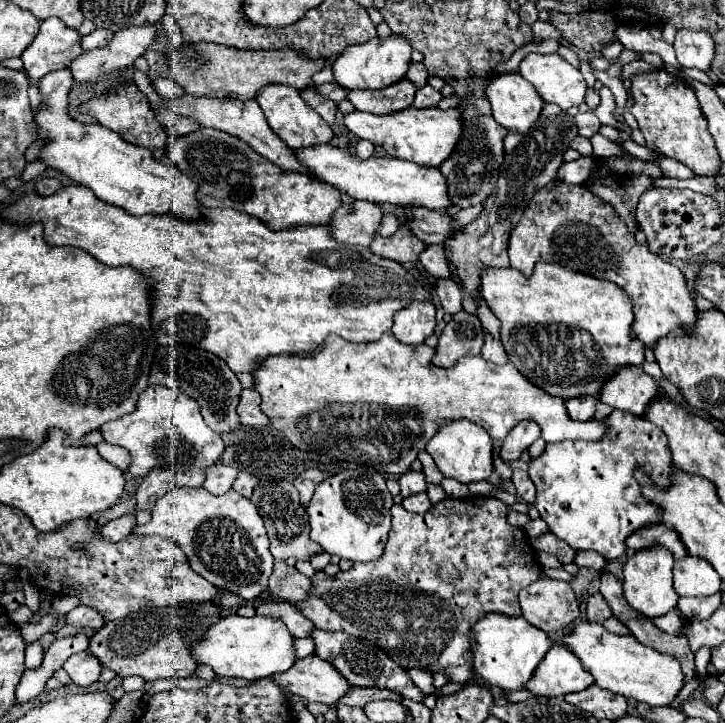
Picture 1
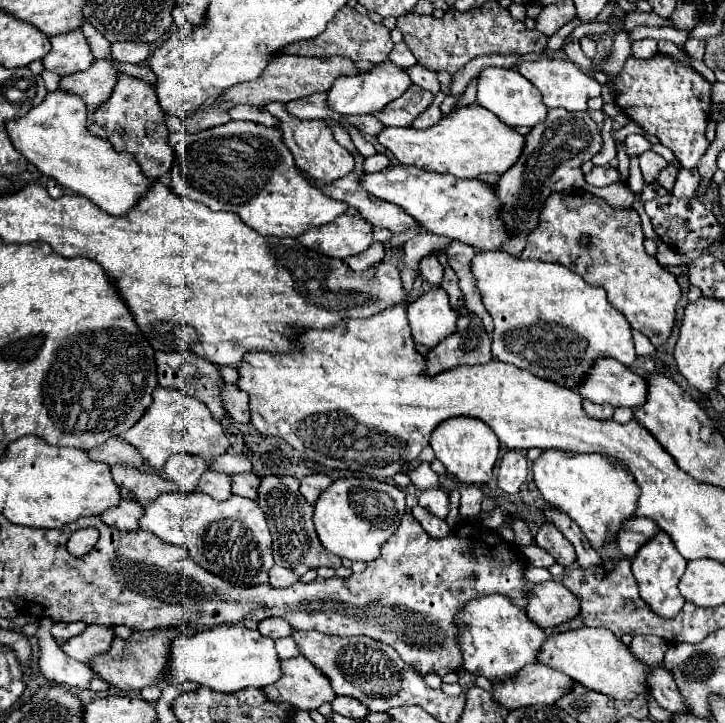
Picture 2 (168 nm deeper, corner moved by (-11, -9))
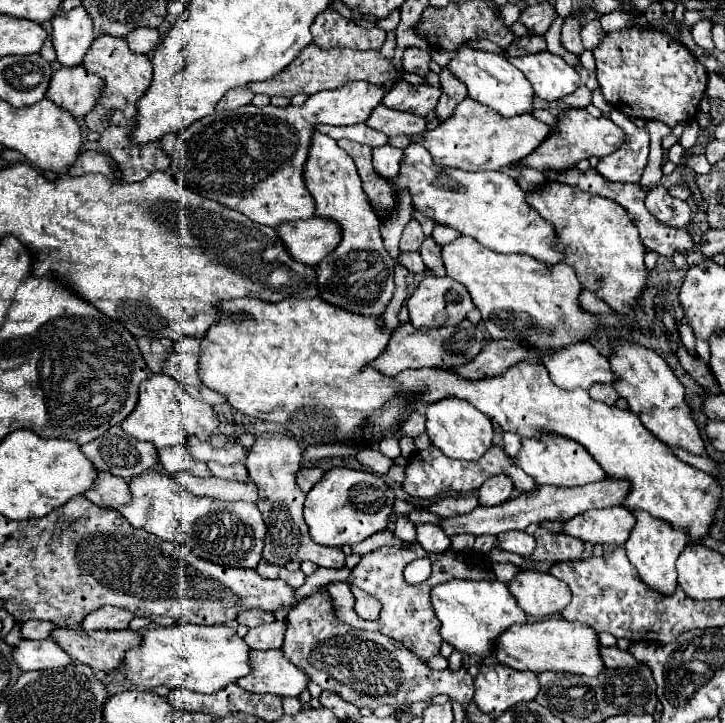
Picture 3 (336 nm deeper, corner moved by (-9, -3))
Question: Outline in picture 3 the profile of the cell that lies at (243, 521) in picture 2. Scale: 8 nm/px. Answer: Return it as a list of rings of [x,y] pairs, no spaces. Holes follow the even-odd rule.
[[[161,472],[141,474],[129,480],[129,490],[131,502],[121,506],[119,514],[129,520],[133,528],[147,530],[169,542],[185,544],[195,556],[221,566],[257,568],[265,538],[265,524],[257,504],[197,498],[181,488],[173,476]]]

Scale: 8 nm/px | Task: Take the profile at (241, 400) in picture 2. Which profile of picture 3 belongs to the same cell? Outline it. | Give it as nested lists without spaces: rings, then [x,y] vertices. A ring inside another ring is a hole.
[[[173,352],[167,360],[165,360],[165,366],[163,366],[163,372],[165,374],[171,374],[181,386],[185,386],[185,390],[201,400],[201,402],[207,402],[209,406],[217,406],[217,404],[225,404],[227,400],[217,394],[217,392],[211,392],[205,384],[201,384],[199,376],[197,376],[197,368],[199,368],[199,362],[197,362],[197,354],[185,354],[185,352]]]

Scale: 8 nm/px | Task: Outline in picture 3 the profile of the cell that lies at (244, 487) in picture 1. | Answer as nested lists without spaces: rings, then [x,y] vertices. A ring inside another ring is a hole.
[[[207,462],[207,468],[213,476],[217,478],[225,478],[225,480],[239,480],[239,482],[245,482],[249,480],[249,474],[247,474],[247,468],[245,464],[233,464],[233,466],[221,466],[217,462]]]

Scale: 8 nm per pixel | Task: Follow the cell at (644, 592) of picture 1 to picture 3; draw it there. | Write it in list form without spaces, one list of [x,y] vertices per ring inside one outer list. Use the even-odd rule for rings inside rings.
[[[633,512],[633,516],[635,516],[635,528],[629,534],[629,540],[625,542],[627,558],[637,568],[641,580],[647,586],[669,596],[669,594],[673,594],[673,590],[677,586],[675,560],[687,546],[689,538],[685,536],[685,532],[677,532],[677,528],[669,528],[669,524],[665,524],[665,520],[657,520],[653,516],[649,516],[647,512]]]

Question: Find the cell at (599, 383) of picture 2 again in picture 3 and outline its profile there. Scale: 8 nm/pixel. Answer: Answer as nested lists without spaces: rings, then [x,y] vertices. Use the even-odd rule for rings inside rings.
[[[581,340],[561,352],[549,352],[543,366],[559,388],[589,388],[595,382],[613,384],[615,374],[609,370],[609,360],[601,356],[589,342]]]

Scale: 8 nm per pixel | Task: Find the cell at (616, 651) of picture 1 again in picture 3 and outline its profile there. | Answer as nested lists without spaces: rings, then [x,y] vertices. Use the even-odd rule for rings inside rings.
[[[547,618],[507,628],[497,638],[497,652],[493,652],[493,658],[503,666],[515,670],[529,670],[535,674],[551,670],[551,672],[599,676],[603,670],[597,632],[593,628],[587,628],[585,624],[573,624],[563,618]]]

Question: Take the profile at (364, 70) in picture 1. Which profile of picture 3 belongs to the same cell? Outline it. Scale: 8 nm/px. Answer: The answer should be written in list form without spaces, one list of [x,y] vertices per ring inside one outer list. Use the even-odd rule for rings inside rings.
[[[351,82],[341,88],[317,92],[309,96],[301,106],[241,106],[237,110],[217,110],[211,116],[191,124],[187,130],[179,134],[177,148],[171,156],[171,172],[177,182],[185,182],[185,186],[203,198],[217,200],[227,208],[233,208],[247,218],[255,220],[257,224],[277,226],[289,220],[305,220],[315,214],[315,202],[305,188],[303,182],[303,166],[309,154],[311,138],[317,124],[331,124],[331,126],[351,126],[365,122],[373,108],[381,104],[385,92],[381,86],[369,82]]]

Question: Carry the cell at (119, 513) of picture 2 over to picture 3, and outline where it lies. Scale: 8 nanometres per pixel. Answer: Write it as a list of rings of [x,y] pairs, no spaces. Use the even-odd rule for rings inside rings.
[[[99,470],[93,488],[89,488],[85,496],[97,506],[117,510],[119,506],[129,502],[129,484],[109,472]]]

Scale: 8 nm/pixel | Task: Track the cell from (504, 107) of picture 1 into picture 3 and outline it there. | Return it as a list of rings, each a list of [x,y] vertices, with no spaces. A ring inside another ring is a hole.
[[[465,42],[459,46],[457,54],[451,56],[451,60],[445,68],[465,84],[469,98],[493,108],[501,116],[515,116],[515,114],[533,110],[533,88],[529,86],[525,76],[521,76],[521,72],[517,72],[517,68],[513,68],[513,64],[509,64],[499,54],[471,48]]]

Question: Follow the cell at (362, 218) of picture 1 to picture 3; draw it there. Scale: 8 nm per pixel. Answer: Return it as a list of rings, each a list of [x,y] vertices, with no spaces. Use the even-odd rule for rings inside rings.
[[[325,218],[293,220],[279,224],[275,230],[293,260],[307,266],[317,266],[341,240],[341,228]]]

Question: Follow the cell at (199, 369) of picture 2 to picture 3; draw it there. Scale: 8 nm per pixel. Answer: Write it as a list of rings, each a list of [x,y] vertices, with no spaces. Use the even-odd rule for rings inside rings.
[[[139,336],[137,346],[141,348],[143,360],[151,372],[161,372],[165,358],[173,352],[171,340],[165,340],[165,338],[159,340],[159,338],[149,338],[149,336]]]

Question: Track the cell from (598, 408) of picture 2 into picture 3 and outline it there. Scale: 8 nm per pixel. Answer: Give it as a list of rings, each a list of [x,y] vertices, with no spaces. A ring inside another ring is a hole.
[[[593,384],[593,388],[589,388],[589,394],[591,394],[593,400],[605,402],[609,406],[613,406],[619,398],[619,394],[615,392],[615,388],[611,384]]]

